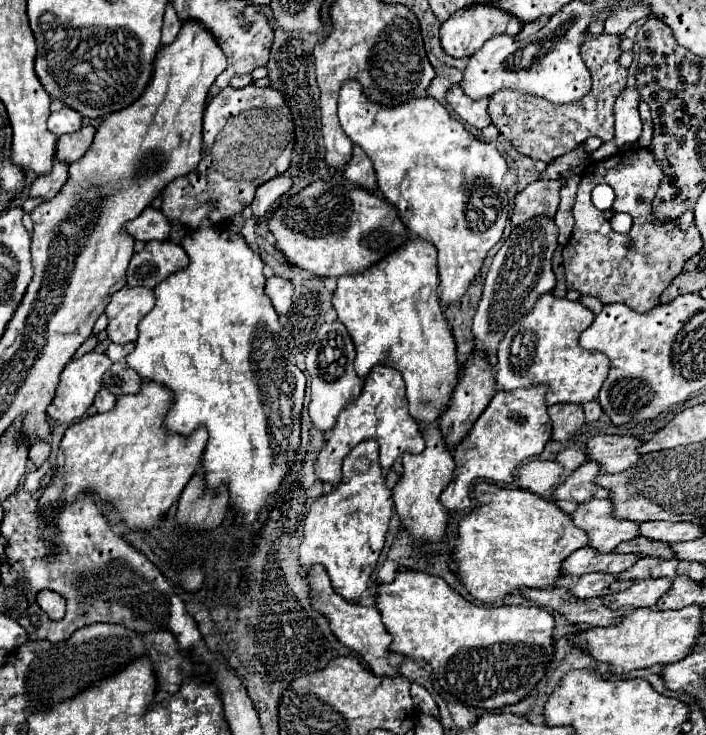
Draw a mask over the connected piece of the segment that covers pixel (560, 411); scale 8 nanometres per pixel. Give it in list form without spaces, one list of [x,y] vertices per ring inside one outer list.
[[[554,404],[548,408],[548,416],[552,420],[552,440],[566,442],[570,440],[584,424],[582,406],[576,404]]]

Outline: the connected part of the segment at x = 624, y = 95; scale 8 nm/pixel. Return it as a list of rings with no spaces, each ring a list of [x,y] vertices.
[[[626,88],[620,92],[614,104],[616,118],[616,136],[614,142],[618,150],[624,150],[628,144],[634,144],[642,134],[642,120],[638,116],[640,94],[636,88]]]

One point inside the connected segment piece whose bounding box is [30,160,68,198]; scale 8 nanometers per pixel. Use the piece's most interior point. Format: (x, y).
(48, 186)

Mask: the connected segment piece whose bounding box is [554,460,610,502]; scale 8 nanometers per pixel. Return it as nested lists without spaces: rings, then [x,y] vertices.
[[[588,460],[556,488],[554,496],[558,500],[576,500],[576,502],[588,502],[592,498],[608,498],[610,490],[594,484],[594,478],[598,474],[602,474],[600,464],[594,460]]]

